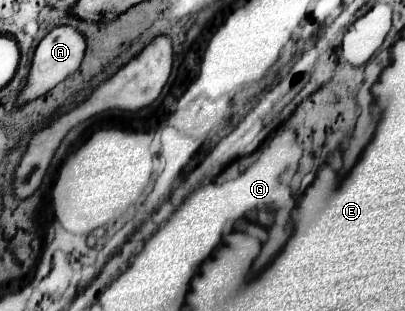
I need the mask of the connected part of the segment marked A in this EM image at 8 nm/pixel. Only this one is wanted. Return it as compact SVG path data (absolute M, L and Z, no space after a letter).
M70 25L54 27L40 41L40 45L36 47L32 69L30 69L30 75L28 75L28 85L20 93L18 101L26 103L26 101L32 101L32 99L48 93L50 89L54 89L60 81L64 81L68 75L72 75L74 71L78 71L78 67L80 67L80 63L84 59L84 53L86 53L86 35L84 33L80 33L78 29L74 29Z

